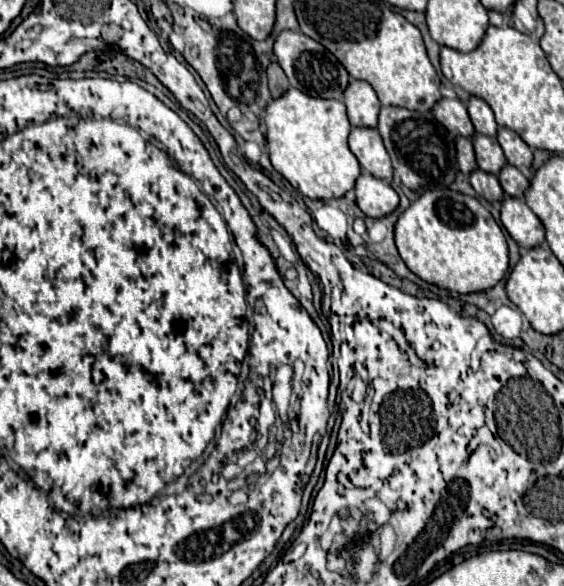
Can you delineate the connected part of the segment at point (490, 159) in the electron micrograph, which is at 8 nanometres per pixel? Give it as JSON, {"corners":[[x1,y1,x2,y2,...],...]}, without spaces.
{"corners":[[474,134,472,140,474,140,478,168,484,172,490,172,490,174,498,174,502,170,502,166,506,164,506,156,504,156,498,140,492,136,482,136,482,134]]}

